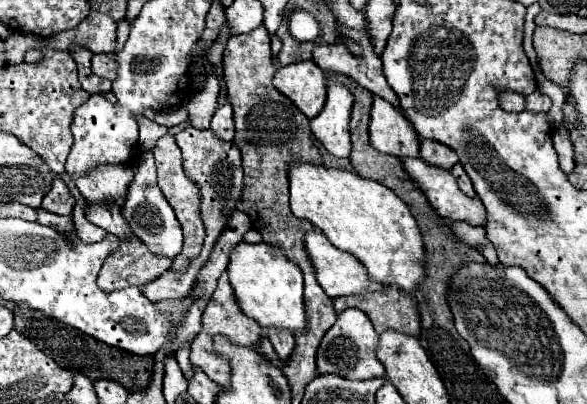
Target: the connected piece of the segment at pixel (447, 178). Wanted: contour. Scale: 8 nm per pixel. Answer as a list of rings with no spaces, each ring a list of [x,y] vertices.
[[[401,159],[409,177],[419,183],[423,193],[427,195],[431,207],[439,211],[443,219],[449,221],[465,221],[469,225],[485,225],[485,207],[475,197],[467,197],[455,183],[451,171],[443,171],[425,163],[423,159]]]

